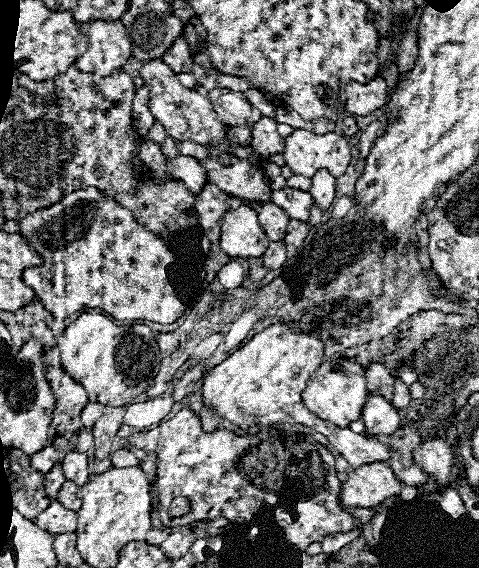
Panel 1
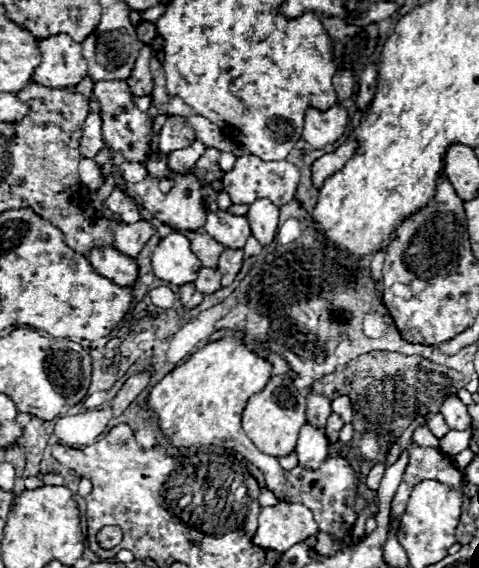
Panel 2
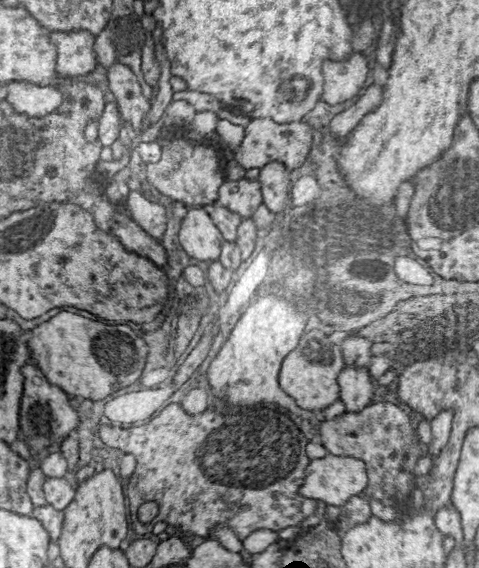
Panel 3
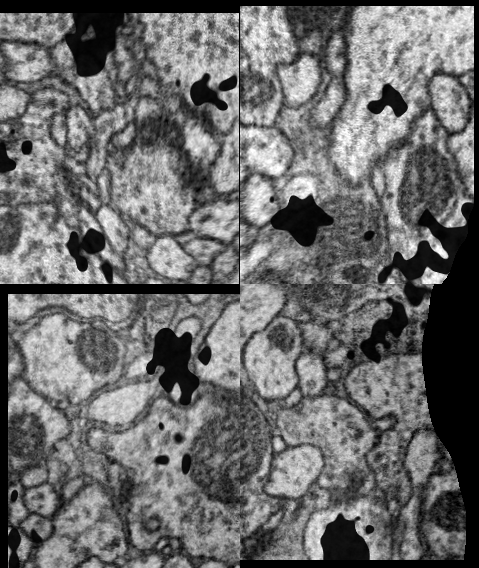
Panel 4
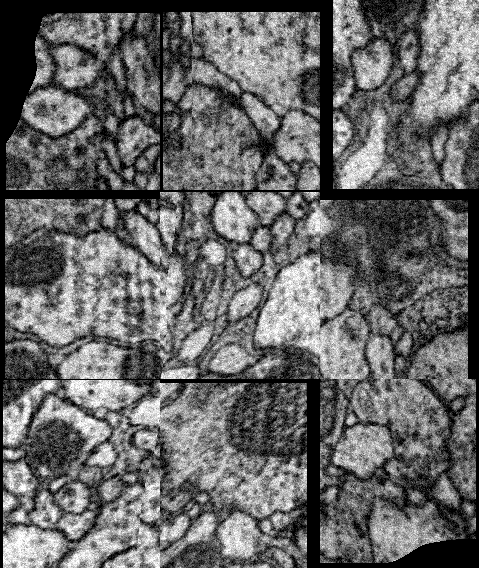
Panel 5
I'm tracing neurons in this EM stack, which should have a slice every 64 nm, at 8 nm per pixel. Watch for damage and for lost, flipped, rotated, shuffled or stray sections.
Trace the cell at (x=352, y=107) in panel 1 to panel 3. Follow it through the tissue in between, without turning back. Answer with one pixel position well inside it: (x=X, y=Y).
(x=344, y=80)

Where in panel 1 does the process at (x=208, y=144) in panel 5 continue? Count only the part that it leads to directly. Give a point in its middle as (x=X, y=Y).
(x=246, y=181)

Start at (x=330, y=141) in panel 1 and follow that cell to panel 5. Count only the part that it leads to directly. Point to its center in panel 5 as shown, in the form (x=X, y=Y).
(x=301, y=139)

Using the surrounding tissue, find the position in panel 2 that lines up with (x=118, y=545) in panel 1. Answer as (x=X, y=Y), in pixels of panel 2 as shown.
(x=45, y=563)

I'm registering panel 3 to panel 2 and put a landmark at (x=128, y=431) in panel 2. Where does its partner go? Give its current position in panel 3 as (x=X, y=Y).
(x=176, y=410)

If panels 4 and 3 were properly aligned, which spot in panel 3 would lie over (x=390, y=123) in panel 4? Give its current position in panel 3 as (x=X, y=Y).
(x=426, y=127)

